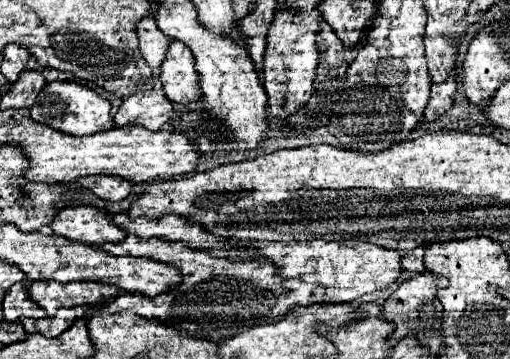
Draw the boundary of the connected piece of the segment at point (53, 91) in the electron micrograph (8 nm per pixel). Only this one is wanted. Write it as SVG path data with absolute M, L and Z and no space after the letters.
M49 82L39 92L37 102L31 108L31 118L35 122L47 124L47 126L51 126L59 132L71 134L71 136L87 136L87 134L115 128L109 100L101 98L95 90L75 84L75 82Z

